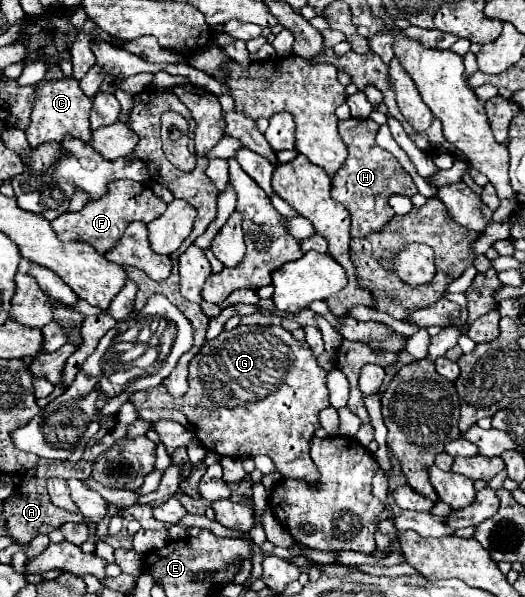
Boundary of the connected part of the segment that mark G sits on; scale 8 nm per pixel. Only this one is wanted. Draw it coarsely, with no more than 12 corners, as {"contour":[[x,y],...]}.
{"contour":[[284,327],[202,345],[178,409],[210,451],[320,479],[326,371]]}

